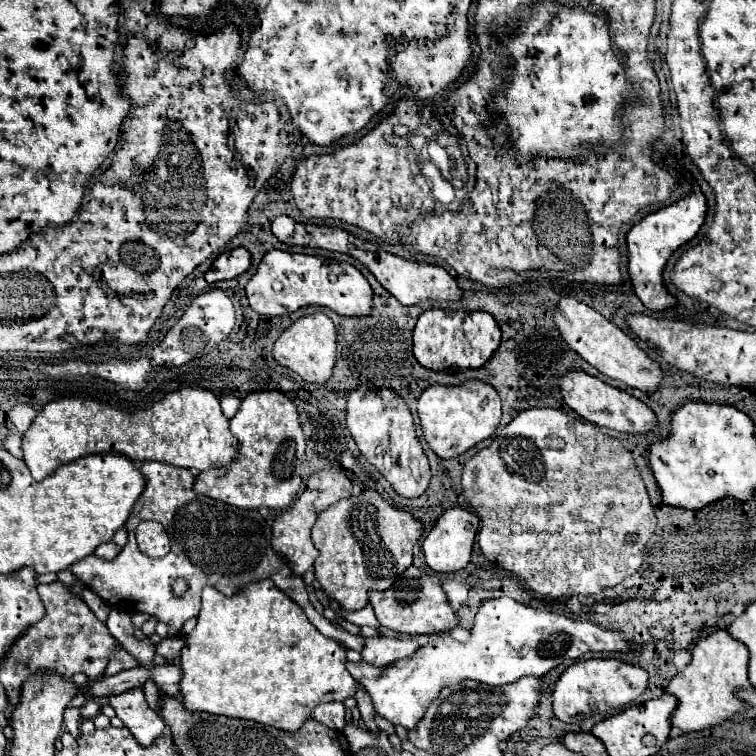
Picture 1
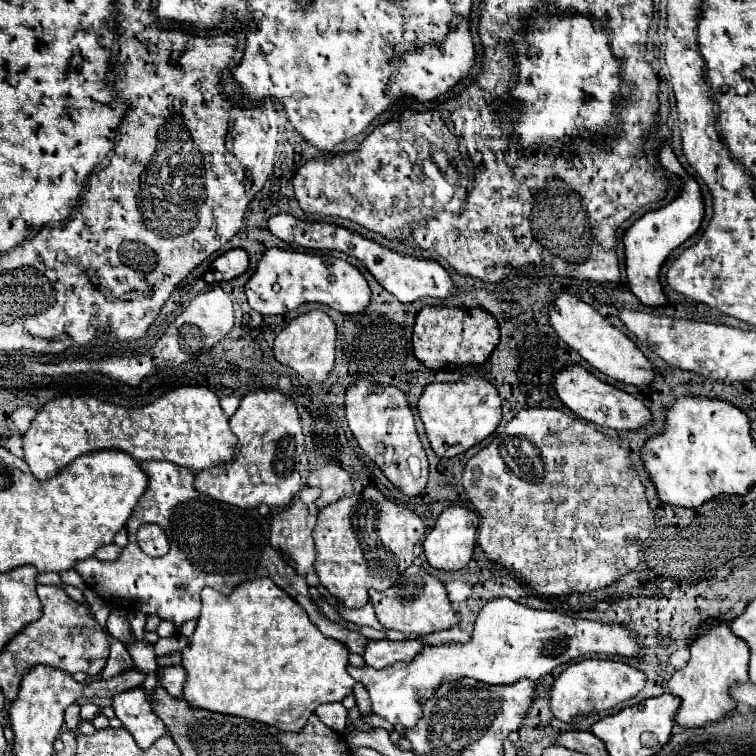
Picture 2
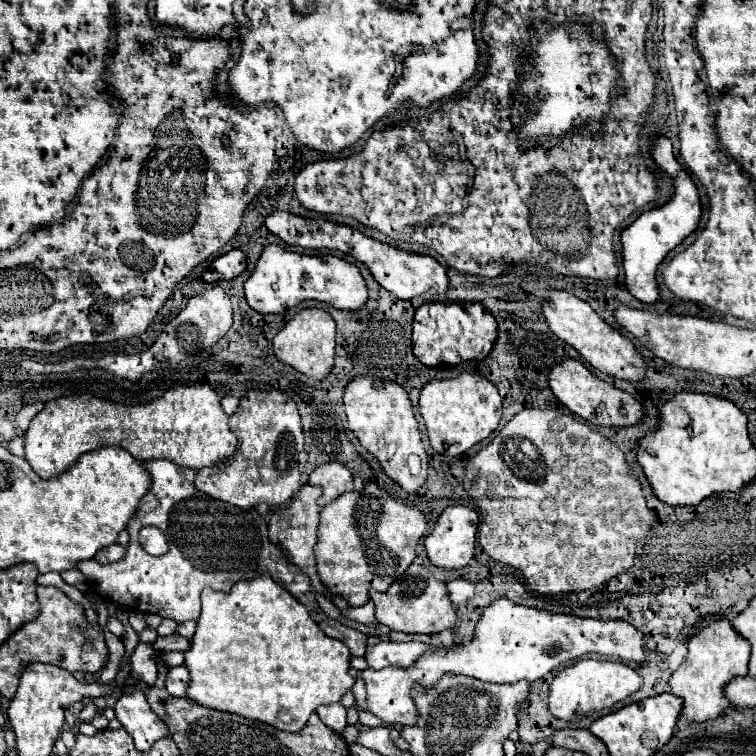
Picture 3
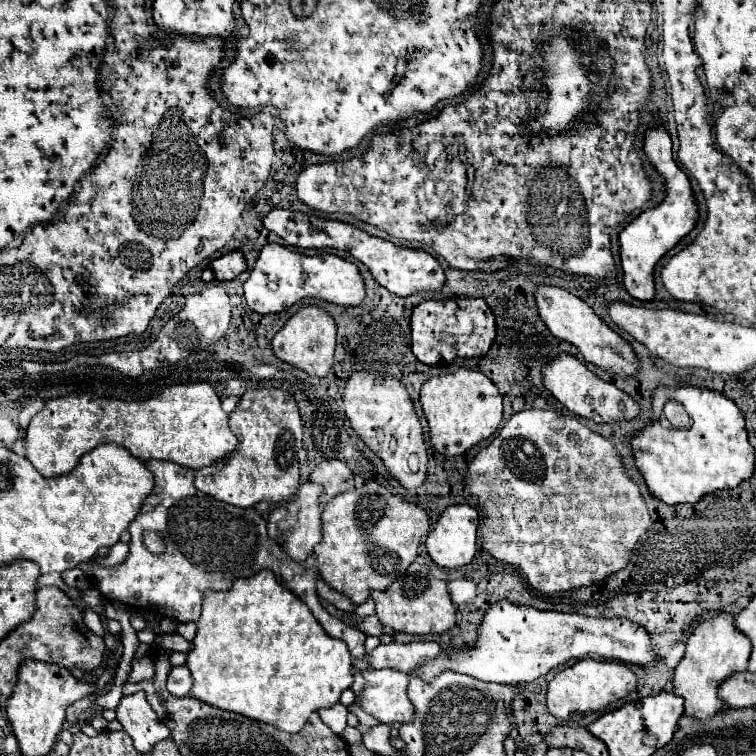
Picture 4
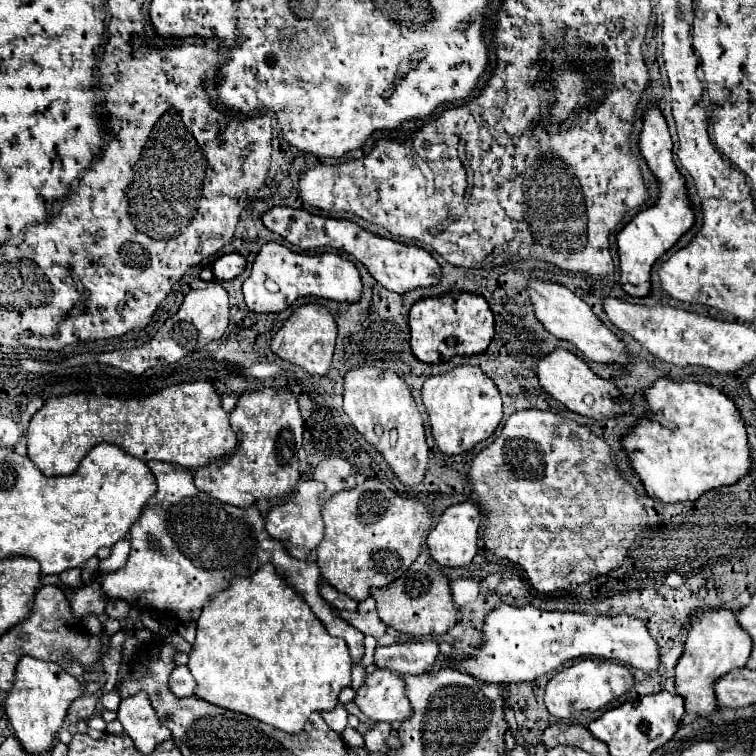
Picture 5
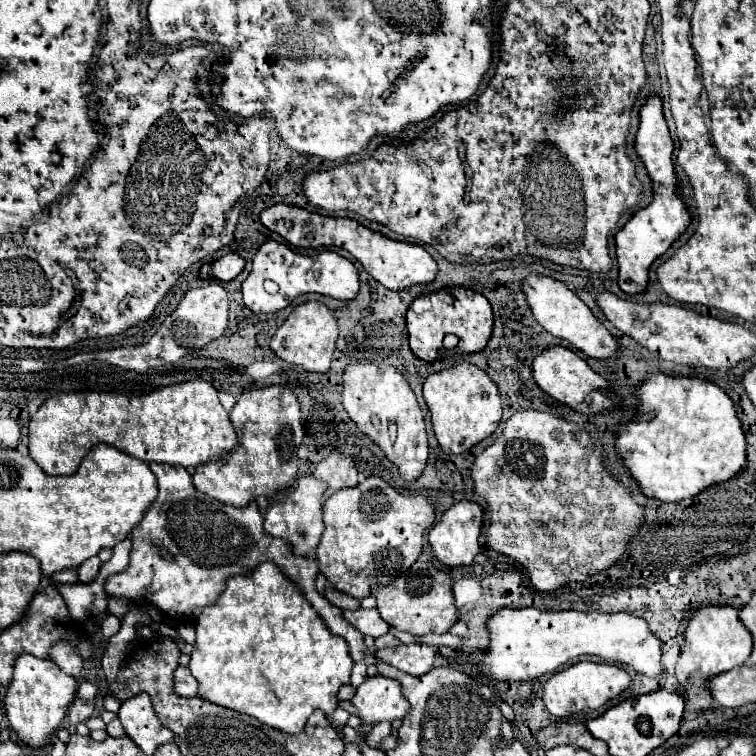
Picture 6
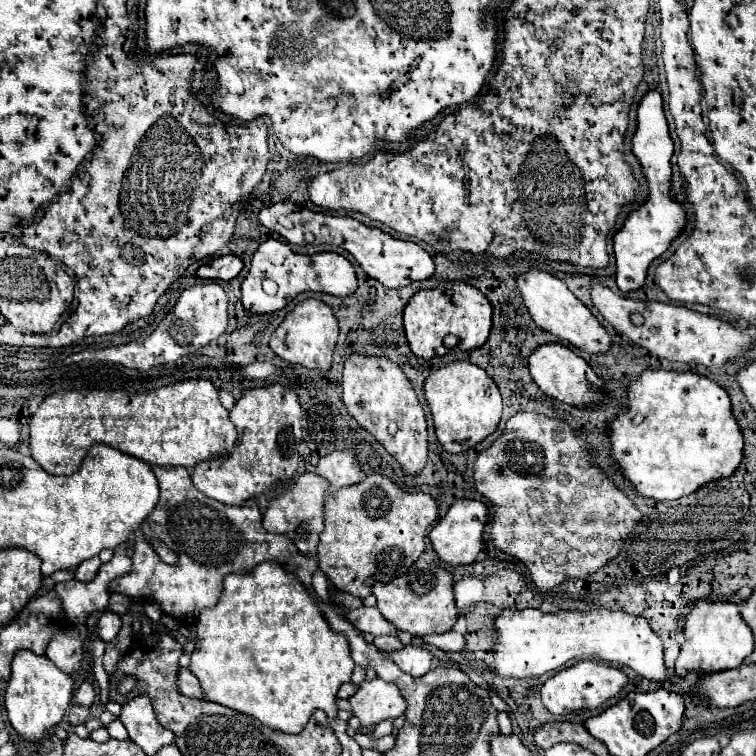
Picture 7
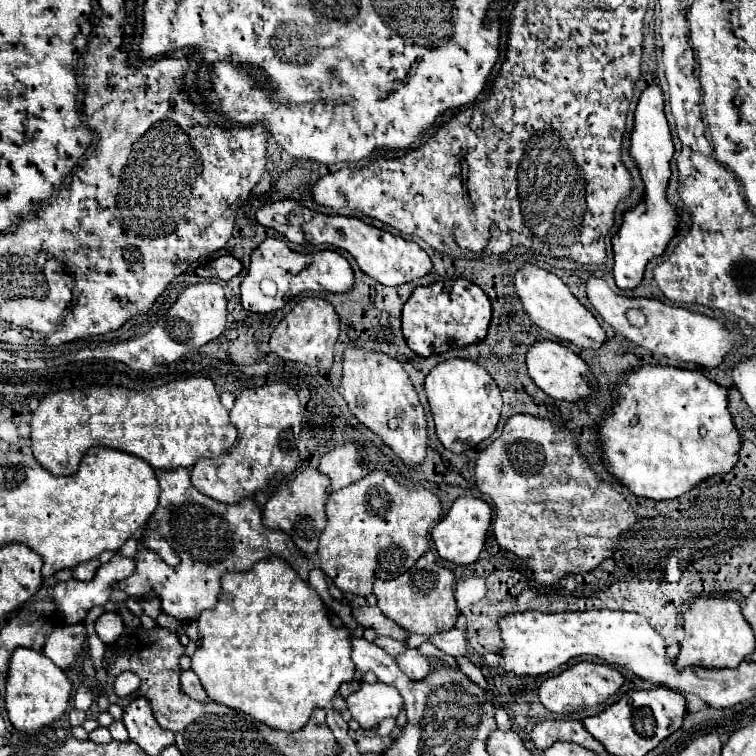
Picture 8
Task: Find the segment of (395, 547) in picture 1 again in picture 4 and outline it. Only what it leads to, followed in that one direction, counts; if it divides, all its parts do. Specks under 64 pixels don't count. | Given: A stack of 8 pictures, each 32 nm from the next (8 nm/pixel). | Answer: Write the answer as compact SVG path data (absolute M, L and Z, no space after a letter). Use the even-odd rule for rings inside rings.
M368 480L360 488L342 492L334 496L322 510L322 542L314 550L320 578L330 588L346 594L354 604L362 604L368 598L370 590L388 588L408 570L408 566L416 560L418 546L426 540L430 526L430 516L422 506L408 502L402 496L390 494L386 486L374 480Z

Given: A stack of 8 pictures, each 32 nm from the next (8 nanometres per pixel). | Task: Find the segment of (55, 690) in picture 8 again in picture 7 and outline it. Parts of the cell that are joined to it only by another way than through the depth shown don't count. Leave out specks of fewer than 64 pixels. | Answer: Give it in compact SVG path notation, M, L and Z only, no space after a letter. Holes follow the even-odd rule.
M20 650L12 658L12 674L8 678L8 688L4 694L8 720L14 730L26 740L40 740L62 720L72 702L72 692L74 680L64 674L52 660L48 660L46 656L36 656L30 650Z

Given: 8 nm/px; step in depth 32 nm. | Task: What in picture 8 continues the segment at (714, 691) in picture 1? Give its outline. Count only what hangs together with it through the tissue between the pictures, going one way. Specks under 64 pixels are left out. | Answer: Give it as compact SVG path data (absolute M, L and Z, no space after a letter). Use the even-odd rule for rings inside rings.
M728 596L696 598L688 606L688 610L684 610L684 632L686 632L686 638L676 658L678 668L686 668L686 666L736 668L754 650L752 628L744 620L738 602Z

